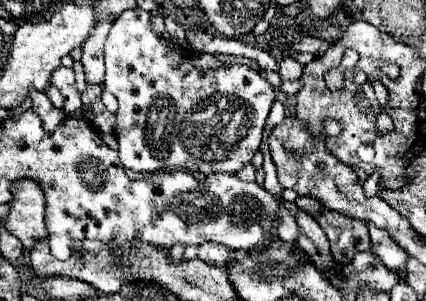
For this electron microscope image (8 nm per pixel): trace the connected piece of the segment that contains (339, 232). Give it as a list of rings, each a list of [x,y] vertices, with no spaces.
[[[298,196],[296,206],[306,210],[322,226],[330,242],[330,252],[338,264],[346,264],[356,252],[370,250],[370,236],[364,220],[342,216],[340,212],[322,206],[312,196]]]

